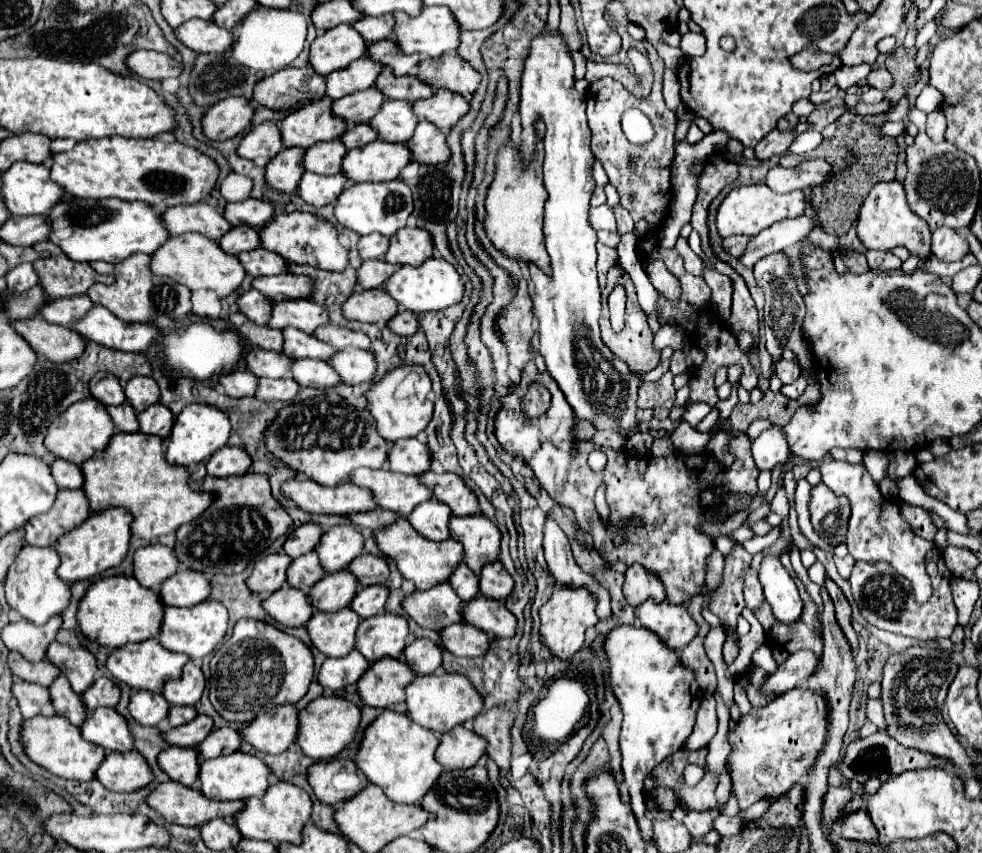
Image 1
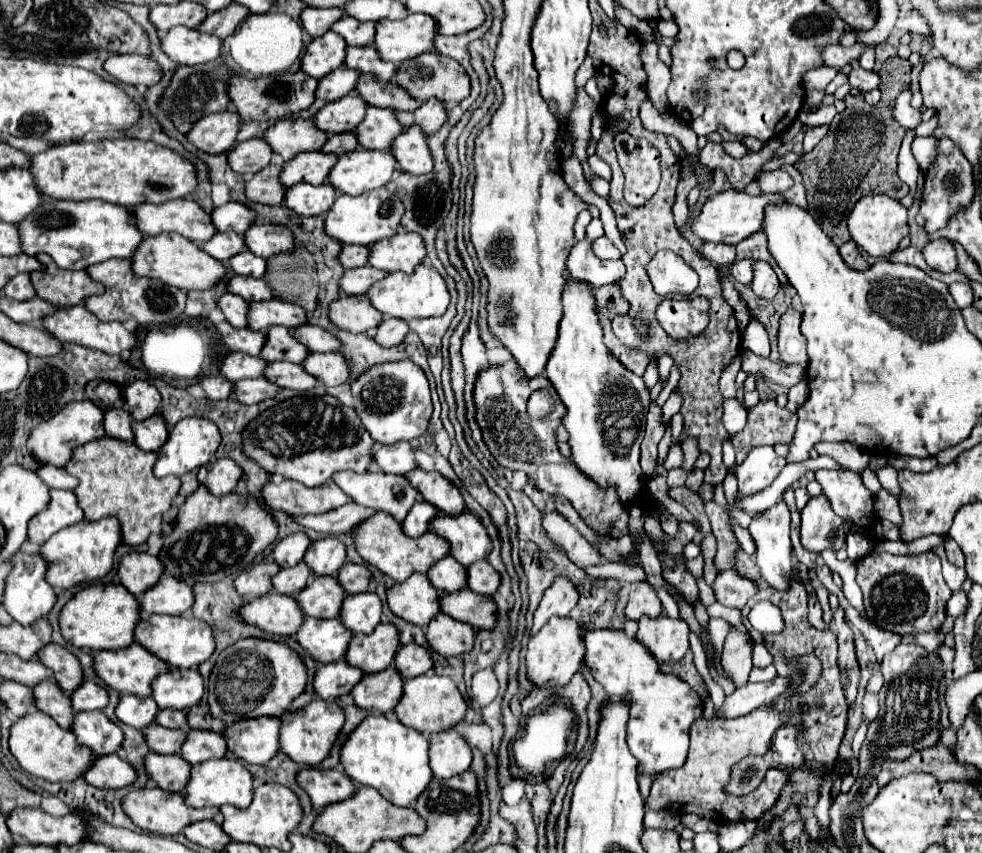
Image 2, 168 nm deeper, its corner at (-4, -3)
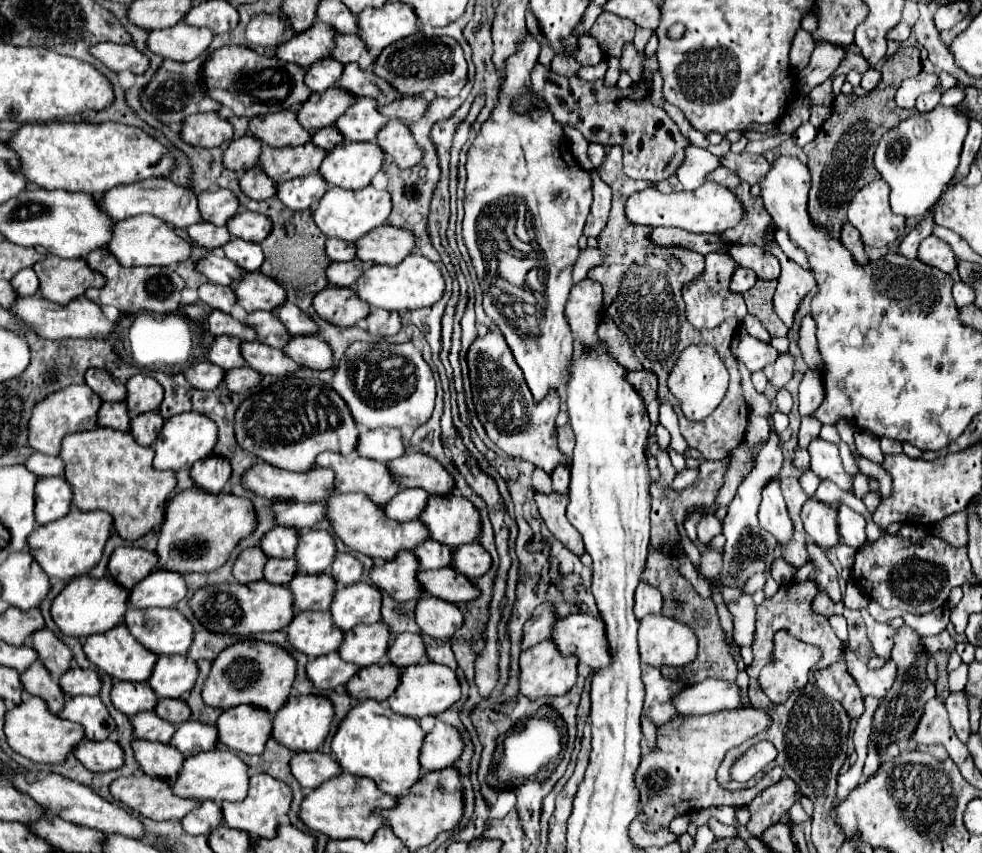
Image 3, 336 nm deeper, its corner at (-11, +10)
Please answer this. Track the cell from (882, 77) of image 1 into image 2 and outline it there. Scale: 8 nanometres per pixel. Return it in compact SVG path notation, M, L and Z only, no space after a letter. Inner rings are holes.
M856 68L848 74L848 82L852 88L856 88L860 92L870 92L880 86L880 76L878 76L878 72L868 72L864 68Z

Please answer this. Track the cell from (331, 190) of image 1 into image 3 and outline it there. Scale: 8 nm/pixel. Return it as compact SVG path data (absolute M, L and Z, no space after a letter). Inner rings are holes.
M309 175L307 179L291 179L277 185L277 197L291 211L313 209L325 191L327 183L321 175Z

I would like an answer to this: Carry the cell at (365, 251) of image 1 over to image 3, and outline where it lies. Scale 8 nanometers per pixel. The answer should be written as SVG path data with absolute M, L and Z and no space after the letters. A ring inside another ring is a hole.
M327 239L325 251L327 251L327 257L331 261L351 261L351 259L355 259L355 247L353 247L353 243L347 243L347 241Z

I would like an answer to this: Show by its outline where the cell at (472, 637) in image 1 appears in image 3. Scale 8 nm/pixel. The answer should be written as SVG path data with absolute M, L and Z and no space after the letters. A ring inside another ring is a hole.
M423 597L415 607L415 623L433 639L451 639L463 625L463 613L443 599Z

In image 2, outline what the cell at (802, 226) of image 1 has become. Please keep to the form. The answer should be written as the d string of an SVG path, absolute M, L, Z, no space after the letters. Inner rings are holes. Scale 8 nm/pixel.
M744 258L740 262L734 262L732 276L742 284L750 284L752 282L752 264L754 264L752 258Z

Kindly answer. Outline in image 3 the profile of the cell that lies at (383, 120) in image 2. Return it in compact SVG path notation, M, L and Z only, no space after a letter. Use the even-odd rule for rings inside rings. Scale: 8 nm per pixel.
M355 99L355 103L335 121L335 127L345 141L375 141L377 131L387 123L387 117L377 113L375 99Z

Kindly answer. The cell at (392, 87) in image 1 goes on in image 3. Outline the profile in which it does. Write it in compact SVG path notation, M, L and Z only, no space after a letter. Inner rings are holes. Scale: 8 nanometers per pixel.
M349 63L343 67L343 75L337 85L355 97L361 97L361 95L373 97L373 99L377 99L379 105L387 105L393 99L403 97L403 95L399 95L399 91L395 91L389 83L379 79L375 73L361 71L357 63Z

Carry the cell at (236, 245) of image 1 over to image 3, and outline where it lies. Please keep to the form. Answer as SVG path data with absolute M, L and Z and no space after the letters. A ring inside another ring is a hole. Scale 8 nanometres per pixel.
M203 221L191 225L187 229L187 233L189 233L189 237L191 237L191 241L195 245L207 247L207 249L217 249L217 247L225 245L231 239L231 235L229 235L225 225L223 227L215 227L213 223L203 223Z

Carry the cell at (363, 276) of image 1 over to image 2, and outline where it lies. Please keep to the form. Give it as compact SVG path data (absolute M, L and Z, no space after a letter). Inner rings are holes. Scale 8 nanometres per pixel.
M362 266L362 268L356 268L356 270L346 270L346 274L342 276L340 280L340 290L344 294L352 294L352 296L358 296L358 294L366 294L368 288L382 280L388 272L382 272L382 270L376 270L372 266Z

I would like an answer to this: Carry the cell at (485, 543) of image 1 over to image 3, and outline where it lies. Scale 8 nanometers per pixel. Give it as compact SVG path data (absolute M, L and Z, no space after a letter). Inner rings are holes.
M431 495L427 507L419 515L419 521L427 527L429 537L447 545L457 547L473 543L479 537L479 511L473 503L461 495Z

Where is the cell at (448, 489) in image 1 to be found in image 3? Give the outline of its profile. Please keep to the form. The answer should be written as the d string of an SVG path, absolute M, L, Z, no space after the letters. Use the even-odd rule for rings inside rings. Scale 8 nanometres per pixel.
M407 451L387 467L401 487L419 487L429 495L449 495L453 491L453 477L429 455Z

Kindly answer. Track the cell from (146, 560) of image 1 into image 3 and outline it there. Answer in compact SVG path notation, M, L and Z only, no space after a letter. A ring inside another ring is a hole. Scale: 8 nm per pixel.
M119 547L113 551L107 571L111 579L119 581L121 587L133 589L141 579L157 569L159 557L155 551L139 549L139 547Z

